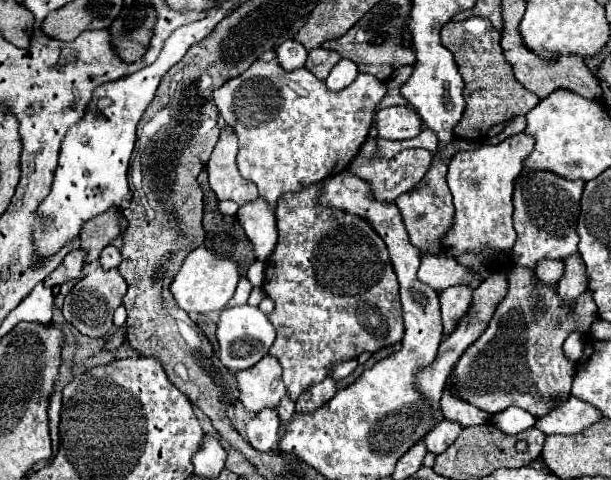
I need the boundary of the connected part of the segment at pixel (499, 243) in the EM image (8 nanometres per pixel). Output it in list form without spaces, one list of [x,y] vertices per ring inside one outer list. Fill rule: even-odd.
[[[515,134],[495,146],[483,144],[479,150],[459,152],[449,162],[447,182],[453,192],[455,216],[453,216],[451,228],[441,240],[449,256],[459,258],[461,254],[467,254],[467,252],[491,250],[495,252],[495,258],[492,260],[495,268],[505,267],[505,264],[509,262],[511,244],[515,244],[515,228],[511,222],[513,182],[523,170],[525,158],[533,150],[533,146],[535,146],[533,136]]]

